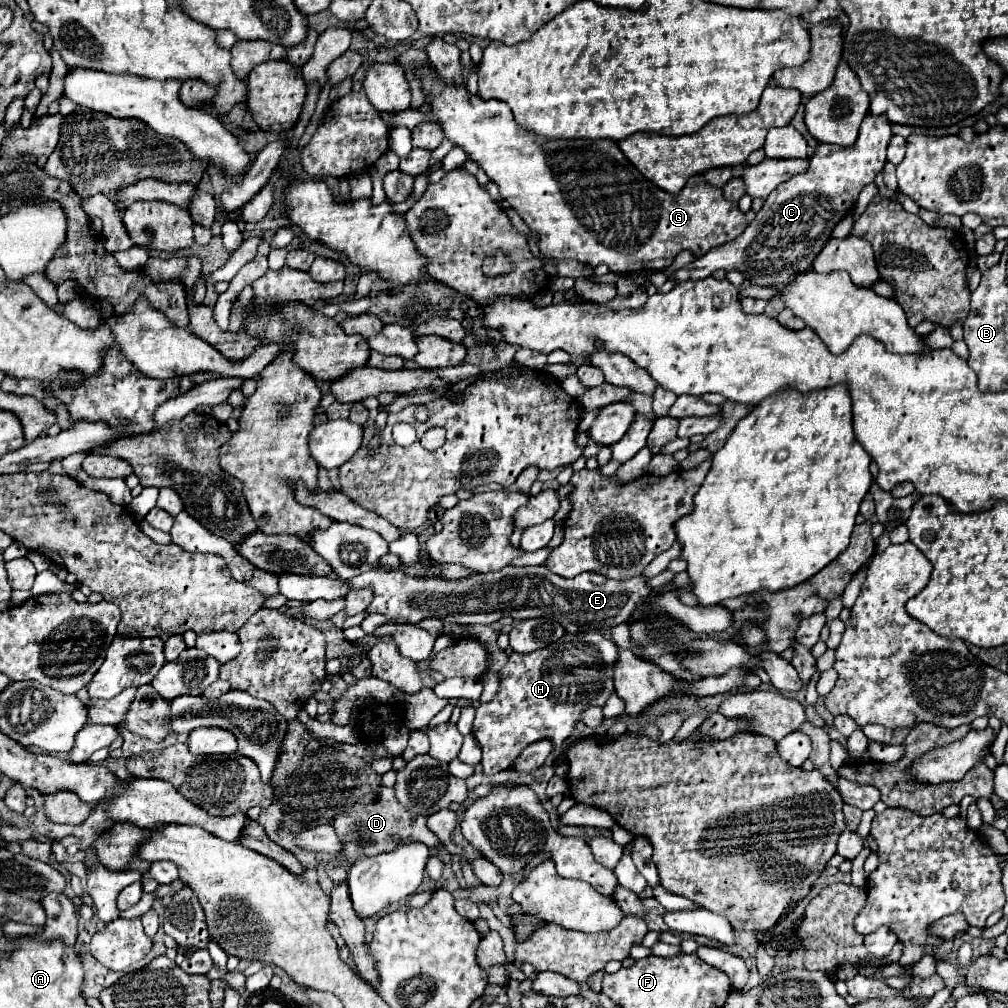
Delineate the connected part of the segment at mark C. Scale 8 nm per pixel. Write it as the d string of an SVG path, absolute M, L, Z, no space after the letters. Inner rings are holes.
M867 114L853 146L843 148L837 144L817 144L813 156L809 158L809 168L779 184L765 200L765 206L757 212L755 220L747 224L747 230L743 230L739 238L695 258L687 268L675 270L669 280L699 280L711 276L719 268L739 268L751 284L769 286L783 284L793 274L809 270L815 254L831 236L833 226L855 204L861 188L871 184L877 172L883 170L885 148L891 136L891 122L885 114Z

